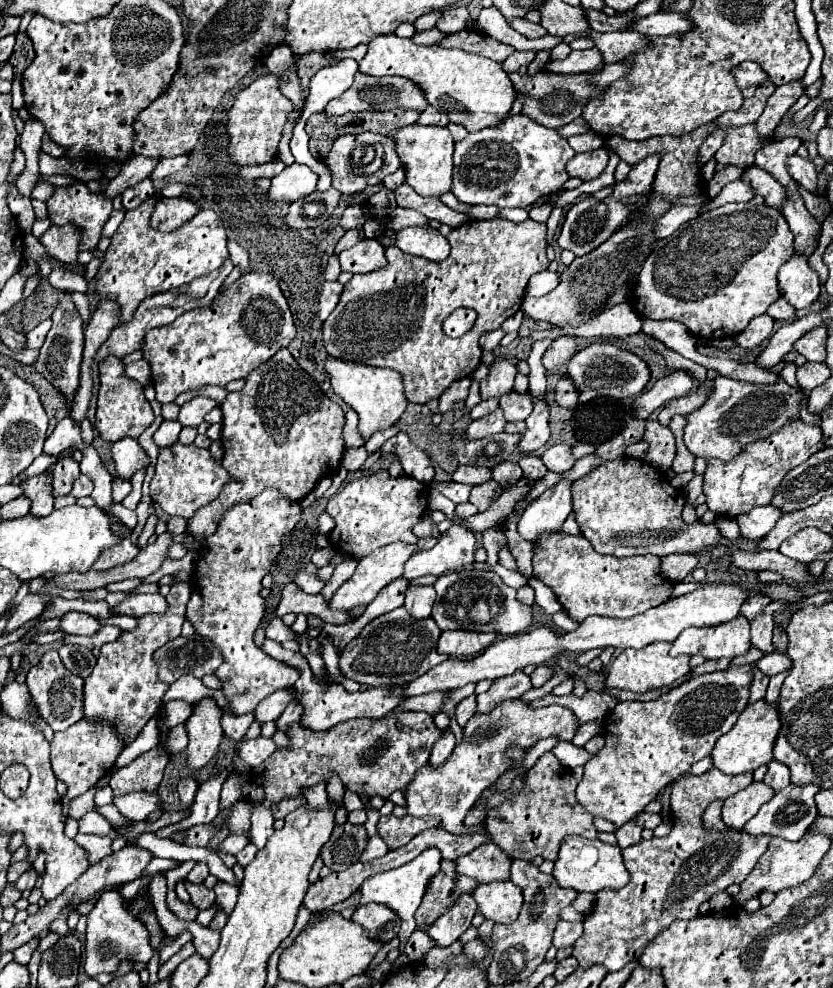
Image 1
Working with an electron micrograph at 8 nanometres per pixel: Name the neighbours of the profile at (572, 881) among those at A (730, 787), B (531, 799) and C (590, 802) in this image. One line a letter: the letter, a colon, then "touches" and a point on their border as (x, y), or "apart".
A: touches (628, 873)
B: touches (572, 835)
C: apart

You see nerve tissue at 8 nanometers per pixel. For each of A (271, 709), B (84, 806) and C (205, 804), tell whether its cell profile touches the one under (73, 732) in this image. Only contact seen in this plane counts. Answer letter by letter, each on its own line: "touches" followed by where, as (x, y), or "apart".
A: apart
B: touches (78, 796)
C: apart

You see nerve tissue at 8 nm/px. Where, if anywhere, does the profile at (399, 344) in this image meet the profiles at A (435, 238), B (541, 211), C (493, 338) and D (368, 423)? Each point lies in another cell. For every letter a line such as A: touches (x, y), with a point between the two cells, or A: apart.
A: touches (422, 256)
B: touches (537, 221)
C: touches (482, 334)
D: touches (375, 366)

